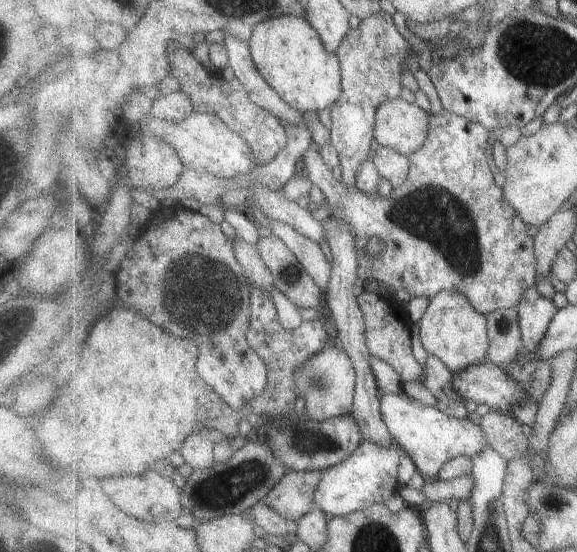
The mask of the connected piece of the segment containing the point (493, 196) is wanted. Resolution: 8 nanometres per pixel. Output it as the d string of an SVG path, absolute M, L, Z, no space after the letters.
M442 109L430 114L430 131L426 142L410 155L410 174L401 187L393 188L388 197L367 195L357 187L347 187L333 177L333 170L325 163L317 146L304 150L301 171L321 189L329 203L330 215L343 220L363 243L377 238L384 248L375 256L361 253L359 277L365 283L374 279L384 283L390 291L407 290L412 297L429 299L443 290L453 290L467 296L471 305L482 314L499 308L509 309L522 301L523 294L535 286L538 279L538 259L534 237L527 233L528 225L518 211L506 200L503 188L497 187L495 173L487 163L489 130L477 122Z

